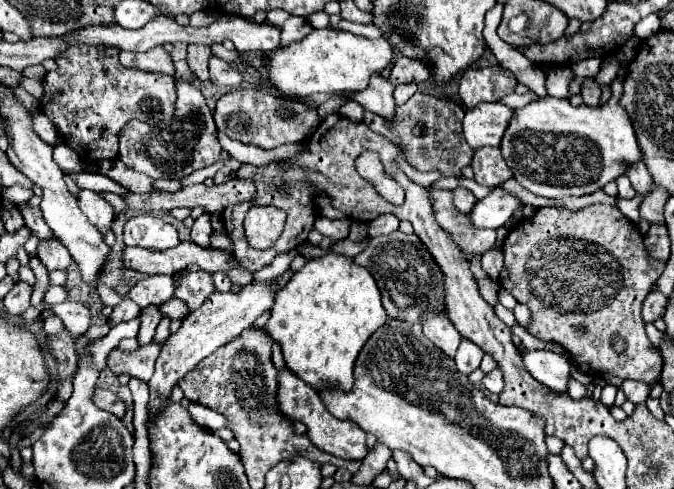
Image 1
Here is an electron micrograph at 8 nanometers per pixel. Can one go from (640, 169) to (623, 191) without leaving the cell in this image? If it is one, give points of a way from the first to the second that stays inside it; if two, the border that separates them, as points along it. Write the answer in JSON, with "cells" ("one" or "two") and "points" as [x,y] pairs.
{"cells":"two","points":[[625,174],[630,179],[630,182],[632,182],[632,188],[634,188],[634,190],[636,190],[637,193]]}

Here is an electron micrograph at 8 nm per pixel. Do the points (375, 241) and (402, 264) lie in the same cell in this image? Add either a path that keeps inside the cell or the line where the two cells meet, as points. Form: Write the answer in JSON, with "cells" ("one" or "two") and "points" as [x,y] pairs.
{"cells":"one","points":[[387,257]]}

